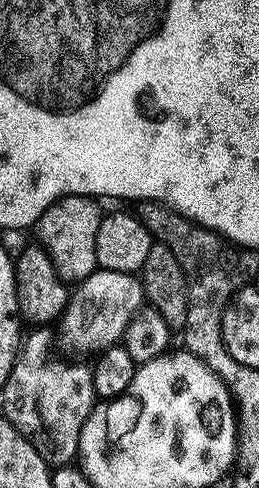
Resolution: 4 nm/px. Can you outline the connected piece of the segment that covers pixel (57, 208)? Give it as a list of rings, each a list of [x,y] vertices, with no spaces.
[[[64,195],[39,217],[36,224],[37,242],[50,255],[50,261],[56,269],[56,273],[67,284],[77,285],[81,283],[84,277],[88,277],[98,267],[96,261],[96,233],[100,229],[100,221],[104,214],[103,208],[98,208],[98,203],[97,198],[89,195]]]

